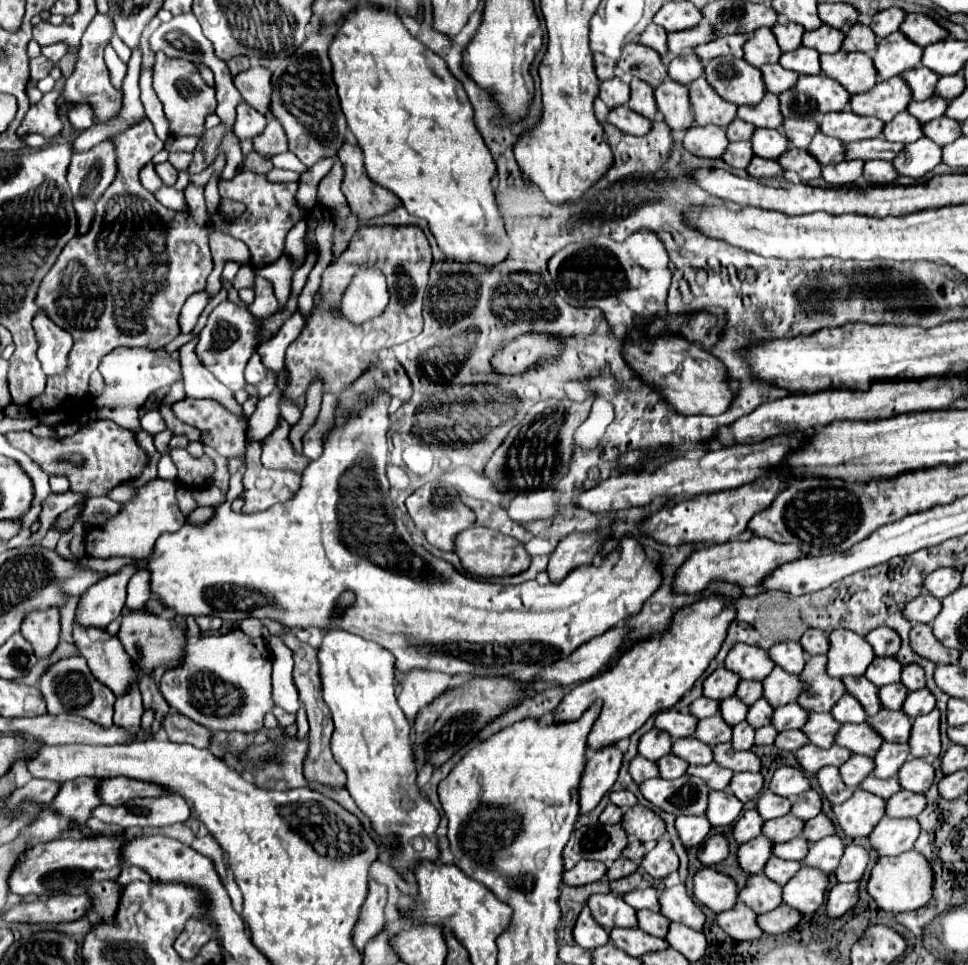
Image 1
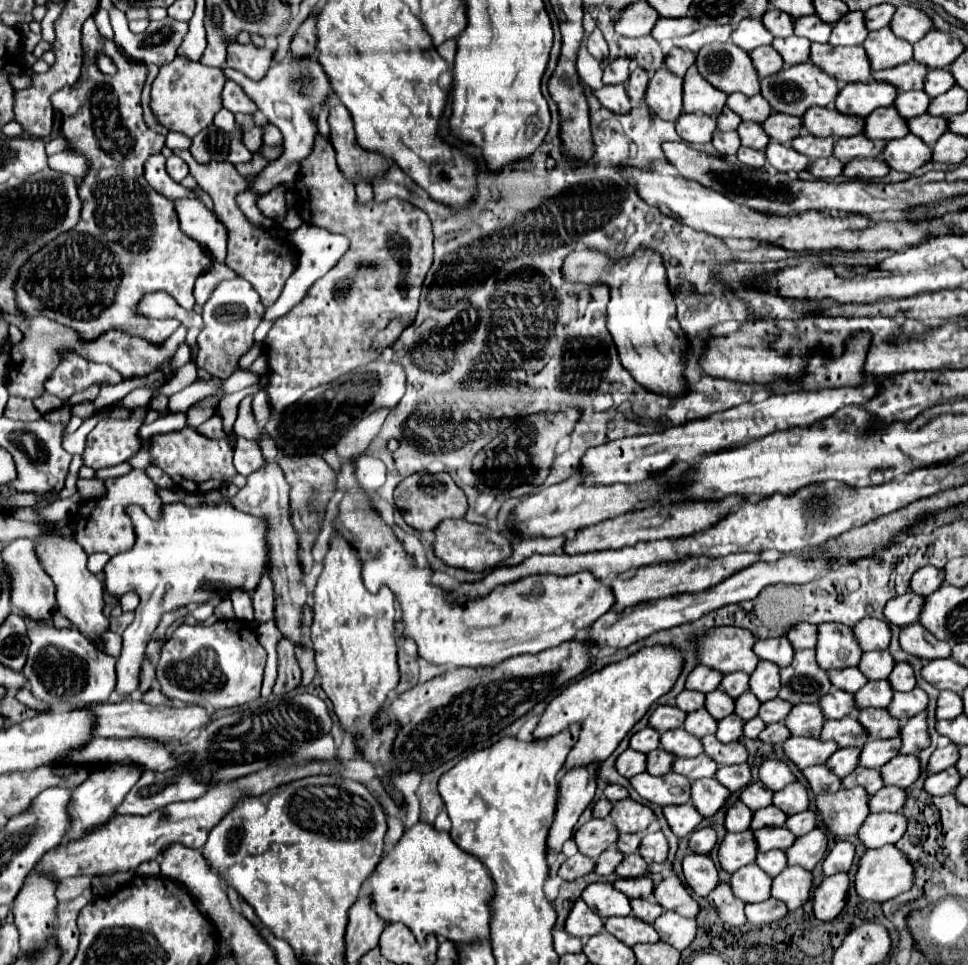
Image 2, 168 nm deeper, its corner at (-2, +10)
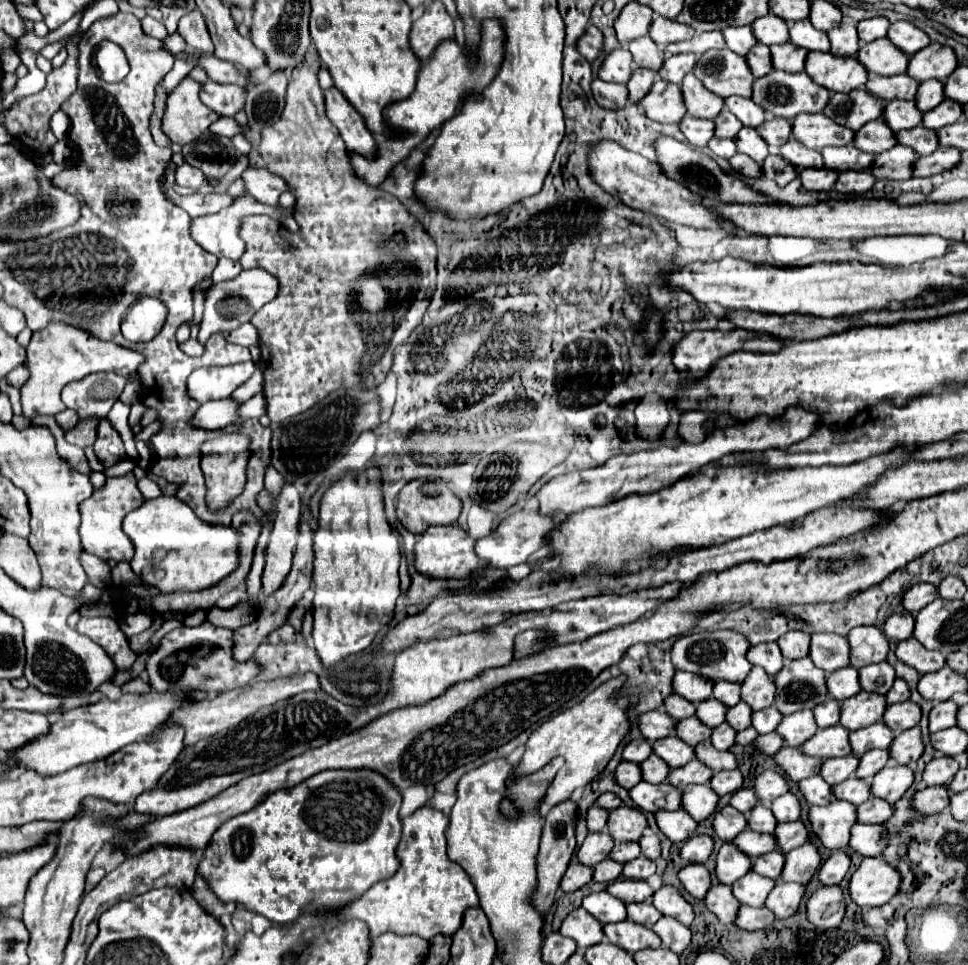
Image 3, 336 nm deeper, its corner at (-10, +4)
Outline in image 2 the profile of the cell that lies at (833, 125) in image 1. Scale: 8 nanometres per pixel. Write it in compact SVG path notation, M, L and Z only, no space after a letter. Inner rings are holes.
M813 106L803 114L803 126L809 134L819 136L819 138L827 138L827 136L853 136L853 134L861 134L863 130L863 120L861 118L849 118L847 114L841 114L833 108L819 108Z

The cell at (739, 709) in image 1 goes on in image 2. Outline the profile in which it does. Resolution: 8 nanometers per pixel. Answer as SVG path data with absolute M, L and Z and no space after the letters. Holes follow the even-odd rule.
M719 688L709 692L707 698L705 698L705 710L715 718L715 720L721 720L729 714L733 714L733 706L735 706L735 700L729 698L725 692L721 692Z

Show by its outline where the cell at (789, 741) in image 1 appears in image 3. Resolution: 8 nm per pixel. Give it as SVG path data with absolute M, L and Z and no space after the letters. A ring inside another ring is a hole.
M771 732L771 734L765 734L765 736L757 736L757 740L753 742L753 746L757 750L761 750L763 754L769 754L769 756L775 756L781 748L783 748L783 738L777 734L777 732Z

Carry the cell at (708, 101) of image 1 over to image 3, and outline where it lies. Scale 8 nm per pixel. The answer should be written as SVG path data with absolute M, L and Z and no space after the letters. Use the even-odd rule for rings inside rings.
M693 72L685 76L685 80L681 82L681 90L683 90L683 100L689 116L715 120L723 110L723 98L709 92Z

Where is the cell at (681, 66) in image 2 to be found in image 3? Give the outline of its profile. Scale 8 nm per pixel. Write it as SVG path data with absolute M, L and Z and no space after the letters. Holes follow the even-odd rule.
M677 54L677 56L669 56L663 64L663 68L659 70L661 78L673 84L681 84L681 80L695 68L697 64L697 56L693 54Z

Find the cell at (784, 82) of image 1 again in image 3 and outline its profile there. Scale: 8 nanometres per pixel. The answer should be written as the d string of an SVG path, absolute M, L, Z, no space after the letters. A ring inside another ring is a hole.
M757 44L757 46L753 46L751 52L749 52L745 58L747 58L749 68L751 68L751 72L753 72L755 78L767 76L767 74L773 70L771 52L769 52L769 46L765 46L765 44Z

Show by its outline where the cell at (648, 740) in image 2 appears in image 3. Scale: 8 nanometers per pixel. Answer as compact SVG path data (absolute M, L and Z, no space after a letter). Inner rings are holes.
M637 738L637 740L631 740L625 750L623 750L623 760L629 760L629 762L641 762L645 758L649 758L653 754L653 746L649 740L645 738Z

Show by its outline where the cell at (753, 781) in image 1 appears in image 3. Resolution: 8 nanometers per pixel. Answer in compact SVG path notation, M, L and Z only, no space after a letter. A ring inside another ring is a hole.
M741 770L717 772L717 774L713 774L713 780L711 780L711 788L713 788L719 796L733 794L733 792L737 792L741 786L743 786L743 774L741 774Z

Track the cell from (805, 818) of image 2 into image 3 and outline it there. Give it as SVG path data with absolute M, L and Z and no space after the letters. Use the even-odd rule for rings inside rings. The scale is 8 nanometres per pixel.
M797 820L797 822L785 822L785 824L777 824L775 836L777 836L779 850L783 854L787 854L789 850L799 848L801 844L805 844L809 840L809 830L805 828L805 824L801 820Z

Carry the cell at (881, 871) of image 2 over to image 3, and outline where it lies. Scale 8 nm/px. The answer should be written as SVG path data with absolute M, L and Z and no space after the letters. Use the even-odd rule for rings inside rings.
M881 856L865 858L851 876L849 894L861 908L887 904L901 886L901 874Z

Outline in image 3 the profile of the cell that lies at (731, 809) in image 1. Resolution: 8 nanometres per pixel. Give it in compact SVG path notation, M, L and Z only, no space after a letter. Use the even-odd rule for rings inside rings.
M693 784L689 788L683 788L683 808L687 808L687 812L697 822L709 818L717 810L717 802L719 802L719 796L713 792L709 784L705 786Z

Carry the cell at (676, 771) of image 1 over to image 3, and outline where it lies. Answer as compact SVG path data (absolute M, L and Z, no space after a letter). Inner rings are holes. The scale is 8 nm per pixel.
M649 756L645 762L639 764L641 766L641 772L643 772L643 778L651 784L661 784L667 780L671 768L665 764L665 760L661 760L659 756Z

